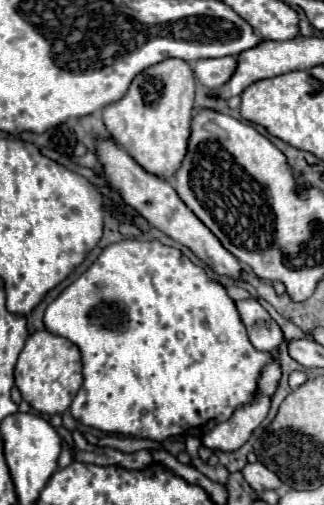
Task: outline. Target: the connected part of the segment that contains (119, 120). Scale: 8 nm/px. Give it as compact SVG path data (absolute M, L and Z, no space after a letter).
M164 59L138 73L128 93L102 111L104 125L112 139L132 157L138 165L154 175L170 177L178 171L190 137L190 119L194 105L196 79L184 59Z

